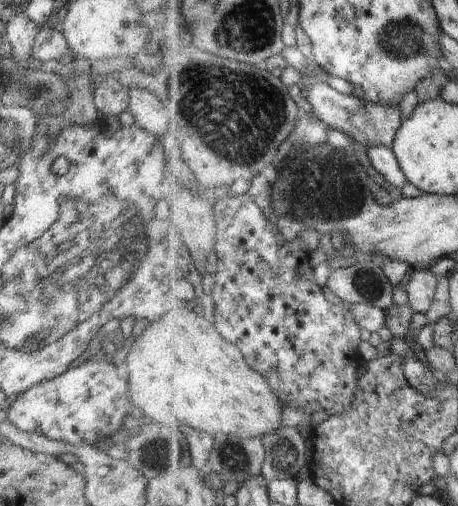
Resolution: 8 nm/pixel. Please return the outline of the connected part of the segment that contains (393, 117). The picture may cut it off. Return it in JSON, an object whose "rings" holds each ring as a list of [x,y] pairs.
{"rings":[[[317,82],[308,86],[307,99],[313,106],[313,111],[331,127],[346,132],[358,143],[371,146],[387,146],[393,148],[395,140],[403,126],[400,106],[391,106],[382,101],[369,101],[357,95],[338,92],[326,82]]]}

